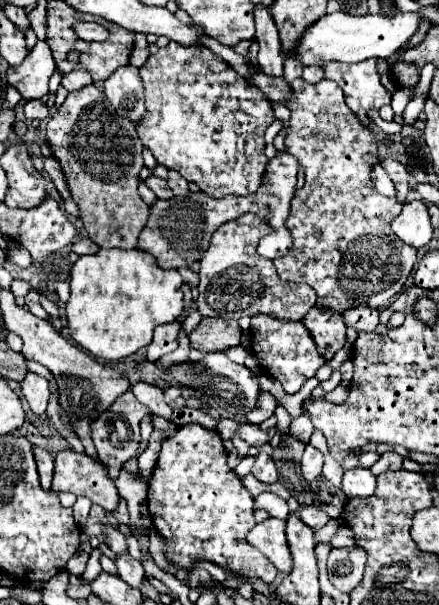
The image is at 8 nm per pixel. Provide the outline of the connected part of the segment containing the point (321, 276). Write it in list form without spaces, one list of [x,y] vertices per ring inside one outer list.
[[[302,78],[292,82],[292,90],[296,90],[296,98],[292,98],[286,106],[292,116],[286,128],[286,150],[296,156],[300,166],[304,166],[304,186],[296,190],[292,198],[290,216],[286,218],[286,228],[292,234],[292,248],[286,256],[274,258],[274,266],[278,276],[288,282],[306,282],[318,294],[318,306],[344,312],[346,308],[368,304],[382,308],[386,306],[406,284],[414,262],[416,248],[400,242],[396,234],[392,234],[390,222],[400,214],[402,204],[396,198],[382,196],[372,180],[372,158],[376,156],[376,138],[370,128],[362,126],[356,114],[348,108],[344,100],[344,92],[332,80],[320,80],[318,84],[310,84]]]

